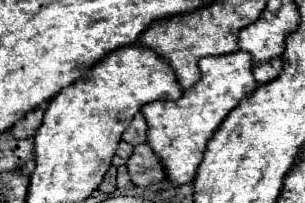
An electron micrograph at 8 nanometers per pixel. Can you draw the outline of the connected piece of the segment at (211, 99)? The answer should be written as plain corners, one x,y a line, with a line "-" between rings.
236,51
224,57
204,57
200,59
198,67
202,71
202,79
186,89
180,99
166,103
156,101
142,107
142,113
148,121
148,143
156,155
160,155
168,181
174,185
194,179
212,133
218,129
224,117
258,87
252,75
252,57
248,57
246,51

